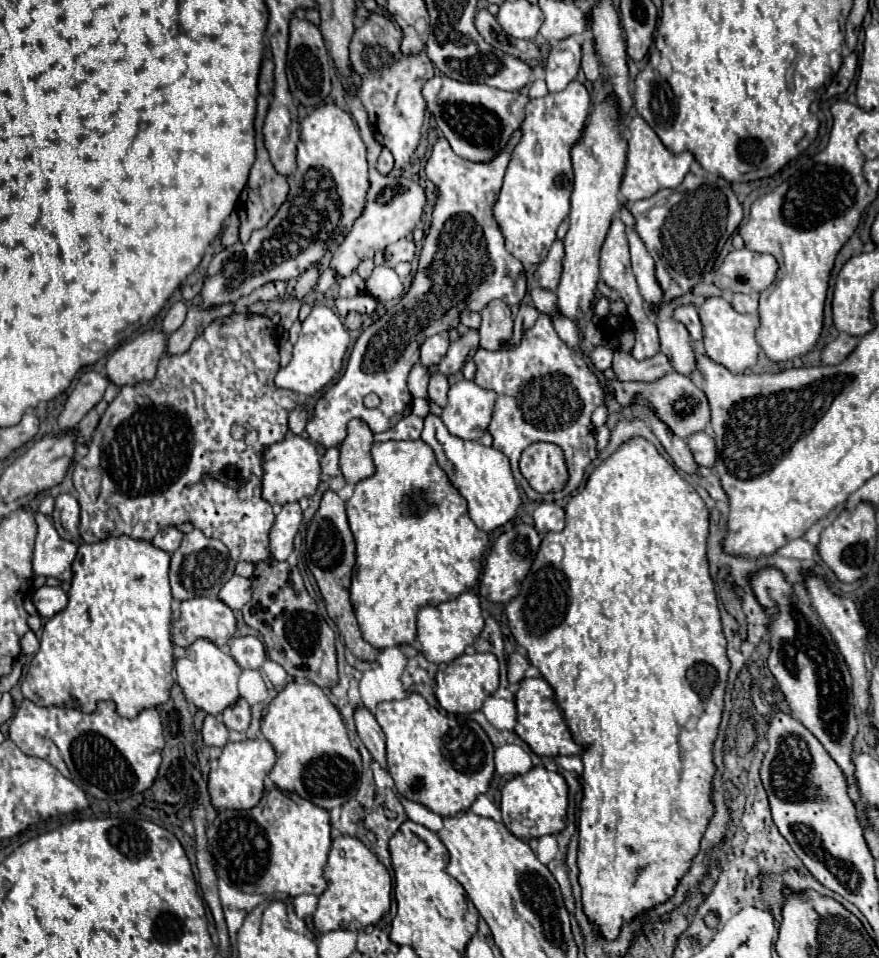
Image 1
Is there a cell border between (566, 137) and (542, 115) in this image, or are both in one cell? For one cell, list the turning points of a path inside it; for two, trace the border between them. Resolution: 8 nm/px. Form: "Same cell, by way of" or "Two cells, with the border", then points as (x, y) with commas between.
Same cell, by way of (557, 134), (538, 117)

